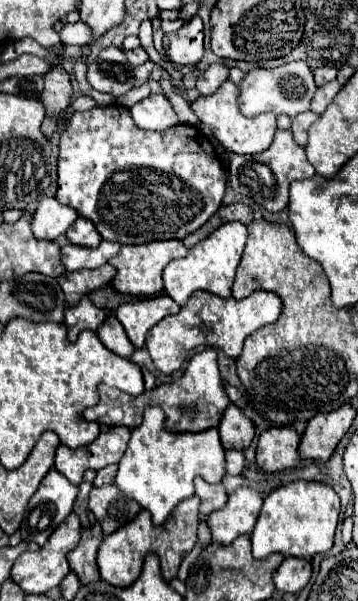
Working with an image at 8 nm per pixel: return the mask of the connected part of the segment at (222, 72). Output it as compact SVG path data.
M211 64L205 72L201 72L201 76L197 78L195 88L199 90L201 96L209 96L209 94L213 94L223 84L223 80L227 76L229 76L229 68L227 66L223 66L223 64Z

